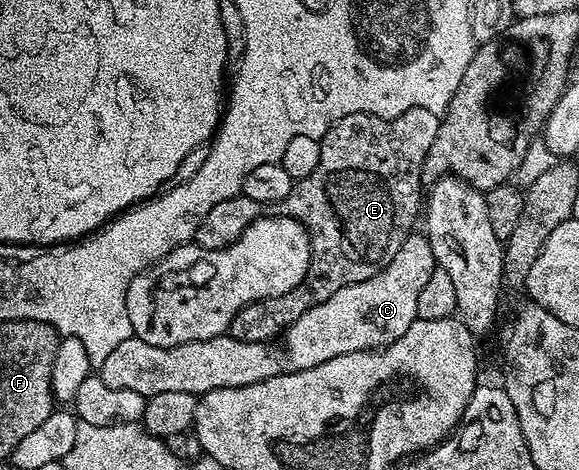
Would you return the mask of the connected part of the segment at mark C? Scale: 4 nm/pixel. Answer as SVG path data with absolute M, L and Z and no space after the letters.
M414 231L403 247L399 247L395 259L391 259L381 272L371 279L363 279L363 283L351 283L351 287L335 291L331 299L323 299L323 303L303 311L303 315L299 315L299 319L285 330L282 349L277 343L247 343L228 335L175 347L155 347L132 336L123 339L123 343L103 359L99 376L107 387L139 391L139 395L147 399L163 391L187 391L200 395L223 387L247 387L280 373L310 369L339 355L376 351L395 343L395 339L399 339L403 331L417 320L419 291L423 291L435 268L437 260L431 251L429 238L424 232Z

